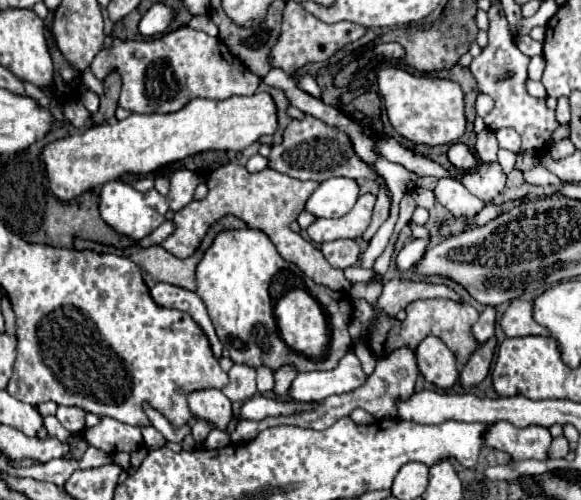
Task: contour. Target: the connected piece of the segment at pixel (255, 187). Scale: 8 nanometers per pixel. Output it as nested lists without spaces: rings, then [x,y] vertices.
[[[225,164],[225,166],[219,166],[215,172],[209,174],[207,178],[207,188],[209,188],[209,194],[203,198],[203,200],[193,200],[189,202],[183,210],[175,212],[173,216],[173,222],[175,222],[175,232],[161,242],[161,246],[171,252],[173,256],[177,258],[187,258],[191,256],[199,242],[203,240],[203,236],[207,234],[209,226],[223,218],[225,214],[235,214],[237,218],[241,218],[247,226],[251,228],[259,228],[263,230],[269,240],[275,244],[275,248],[279,250],[279,254],[287,260],[287,262],[293,262],[297,264],[311,280],[315,280],[317,284],[323,284],[331,290],[339,290],[339,292],[349,292],[351,290],[351,282],[345,278],[343,270],[339,268],[333,268],[321,254],[321,250],[311,244],[309,240],[305,240],[301,234],[295,234],[289,224],[297,218],[297,214],[305,208],[305,202],[307,198],[315,192],[315,188],[319,186],[317,182],[303,182],[303,180],[297,180],[297,178],[291,178],[283,172],[277,172],[277,170],[271,170],[271,168],[265,168],[257,174],[251,174],[245,166],[241,164]]]

